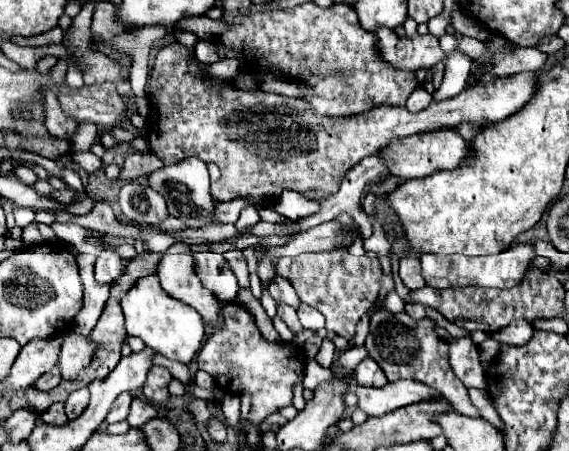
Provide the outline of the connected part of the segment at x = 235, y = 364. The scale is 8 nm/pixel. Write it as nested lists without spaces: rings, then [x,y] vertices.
[[[221,305],[223,323],[213,329],[205,347],[199,351],[197,363],[199,369],[207,371],[225,393],[249,393],[253,401],[249,419],[259,425],[269,413],[293,403],[293,387],[303,381],[305,375],[305,351],[293,343],[269,343],[243,305]]]

